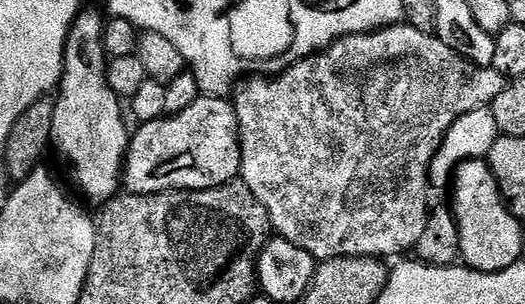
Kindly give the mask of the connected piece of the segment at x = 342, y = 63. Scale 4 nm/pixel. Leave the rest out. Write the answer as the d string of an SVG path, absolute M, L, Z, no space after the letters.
M390 24L386 28L378 28L375 32L363 32L353 36L341 36L329 48L322 49L312 56L297 59L279 74L256 74L245 79L235 89L234 107L238 126L240 127L240 175L239 179L262 202L268 212L273 229L279 239L294 242L302 250L309 252L317 262L333 260L343 256L374 256L389 258L411 253L416 247L418 238L422 238L422 230L426 230L426 222L430 211L428 204L428 168L437 152L444 147L446 137L453 126L464 116L470 116L487 109L502 94L506 78L495 68L479 68L466 58L459 56L446 42L442 42L432 32L414 30L414 26Z

